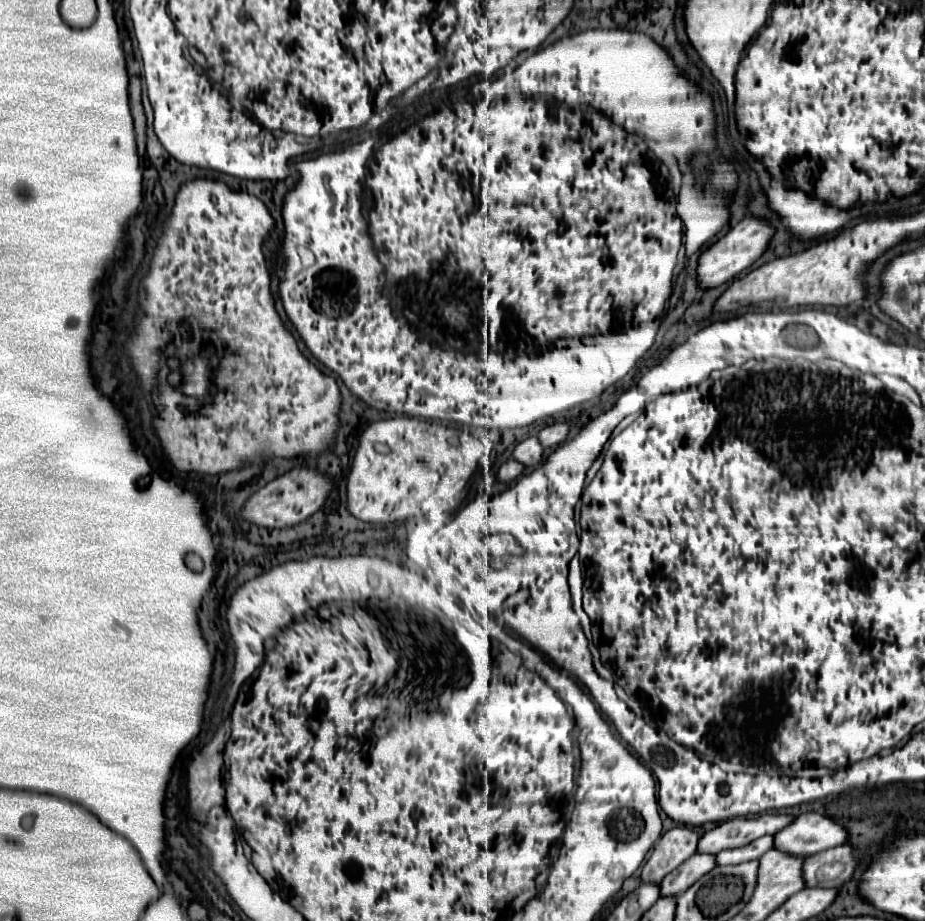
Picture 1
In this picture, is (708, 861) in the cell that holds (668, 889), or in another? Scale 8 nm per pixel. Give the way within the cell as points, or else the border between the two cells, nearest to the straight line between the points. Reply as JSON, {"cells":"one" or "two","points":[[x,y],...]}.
{"cells":"one","points":[[669,890]]}

